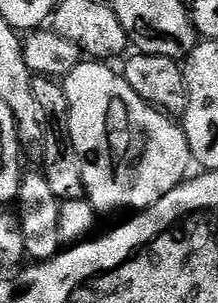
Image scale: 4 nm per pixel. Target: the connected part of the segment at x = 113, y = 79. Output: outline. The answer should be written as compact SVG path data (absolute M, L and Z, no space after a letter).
M83 60L76 68L72 68L70 74L65 75L70 139L76 148L76 156L80 156L80 172L84 176L86 198L93 204L95 211L141 212L186 181L191 173L190 166L192 167L190 145L185 129L179 123L178 126L174 123L177 121L171 120L163 111L136 96L125 77L106 66L109 65L98 60Z

